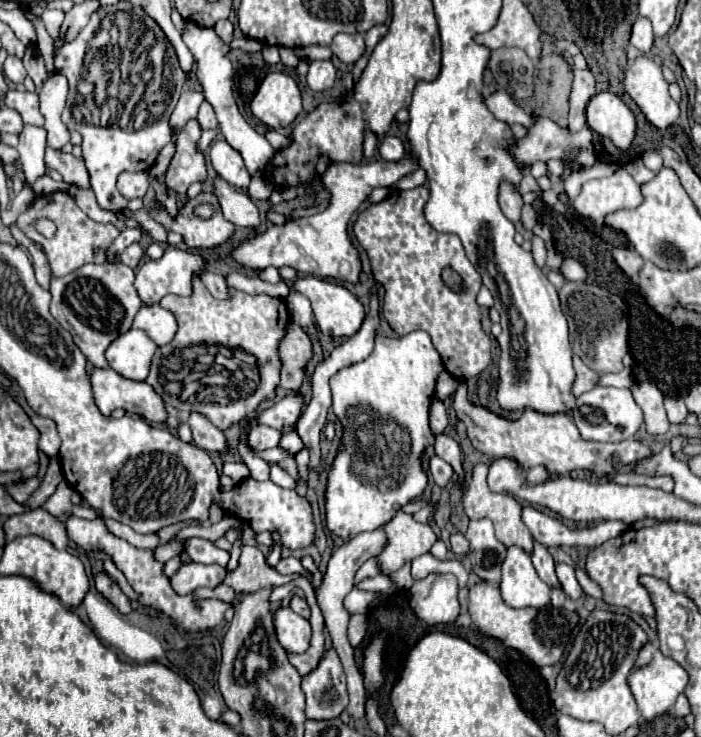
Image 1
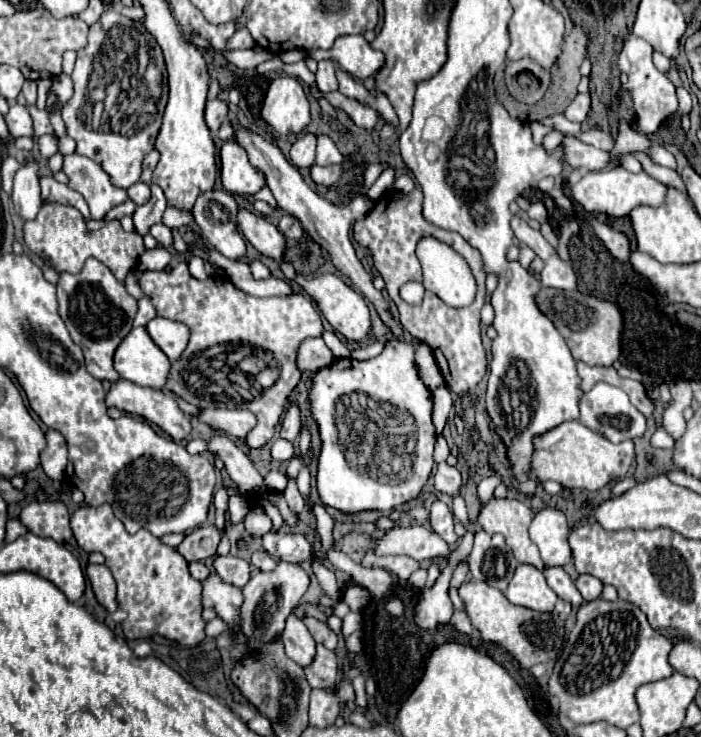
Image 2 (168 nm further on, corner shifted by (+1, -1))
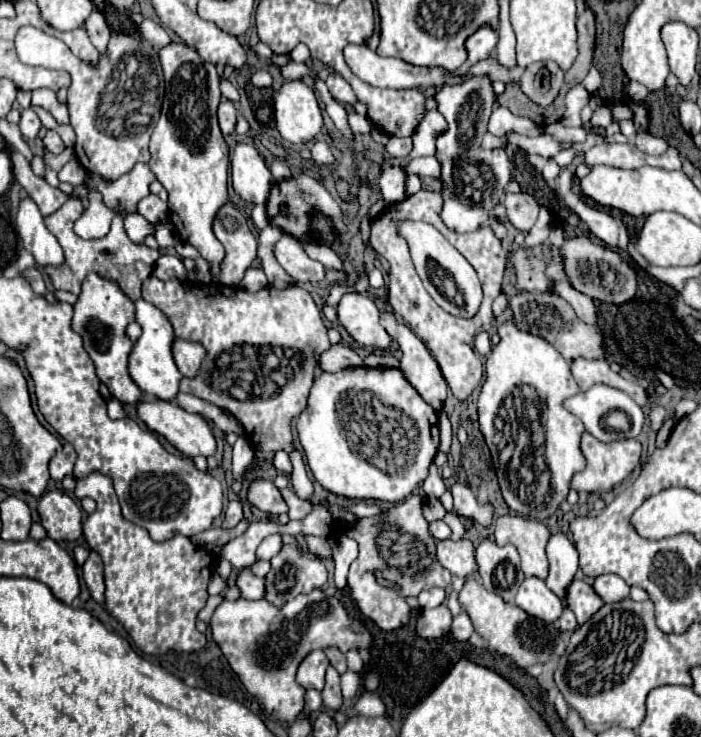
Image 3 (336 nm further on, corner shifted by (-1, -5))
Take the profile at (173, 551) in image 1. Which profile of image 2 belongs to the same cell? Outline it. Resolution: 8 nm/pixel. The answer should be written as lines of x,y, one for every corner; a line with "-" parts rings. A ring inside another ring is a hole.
215,525
199,527
187,533
183,543
177,547
177,551
187,561
205,561
215,555
219,541
221,541
221,529
217,529

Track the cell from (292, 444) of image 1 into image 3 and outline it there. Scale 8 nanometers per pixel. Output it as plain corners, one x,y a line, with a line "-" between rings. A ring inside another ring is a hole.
277,451
275,457
273,457
273,465
279,473
285,473
289,475
291,473
291,461
289,461
289,455
285,451

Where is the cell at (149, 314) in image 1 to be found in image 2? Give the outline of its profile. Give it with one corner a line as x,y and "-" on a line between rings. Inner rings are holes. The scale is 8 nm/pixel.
155,317
147,323
147,331
151,335
151,339
159,345
159,349
171,359
177,361
181,357
181,353
187,347
189,341
189,329
187,325
179,323
179,321
171,321
171,319
163,319
163,317

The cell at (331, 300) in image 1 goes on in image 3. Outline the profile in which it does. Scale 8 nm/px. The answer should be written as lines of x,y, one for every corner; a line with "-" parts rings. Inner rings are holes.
345,293
337,305
339,325
363,347
387,349
389,333
379,325
377,305
361,293

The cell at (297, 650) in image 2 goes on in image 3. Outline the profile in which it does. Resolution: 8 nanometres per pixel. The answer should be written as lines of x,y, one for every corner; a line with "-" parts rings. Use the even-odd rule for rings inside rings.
321,649
311,651
297,667
297,683
303,687
315,687
321,691
325,685
327,665
329,665
329,661

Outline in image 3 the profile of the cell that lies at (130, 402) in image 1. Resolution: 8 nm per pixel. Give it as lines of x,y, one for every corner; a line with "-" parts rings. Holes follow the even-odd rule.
141,399
139,403
135,403
137,409
137,417
155,433
163,435
173,447
177,447
183,455
187,457
195,457
195,455
203,455
209,457
215,453
215,437
213,437
213,429
209,427
209,423
201,417
201,415
193,415
187,413
185,409
181,409
175,403
169,401
161,401
161,399

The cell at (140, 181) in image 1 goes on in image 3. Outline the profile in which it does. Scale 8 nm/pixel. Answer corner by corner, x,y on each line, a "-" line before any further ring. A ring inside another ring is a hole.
147,195
139,201
137,213
141,213
147,221
157,223
159,219
167,219
167,203
161,201
157,195

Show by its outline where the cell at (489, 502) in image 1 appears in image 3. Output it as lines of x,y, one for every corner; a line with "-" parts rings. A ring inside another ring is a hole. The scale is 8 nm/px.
499,515
495,519
495,541
497,545
511,543
517,547
525,577
547,577
547,557
545,557
545,541
549,539
549,529
529,517
521,515

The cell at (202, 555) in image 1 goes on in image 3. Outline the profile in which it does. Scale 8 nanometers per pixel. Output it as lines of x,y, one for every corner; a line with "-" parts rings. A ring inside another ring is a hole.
249,567
239,571
235,583
237,583
243,599
261,599
265,593
265,581
261,577
255,577

